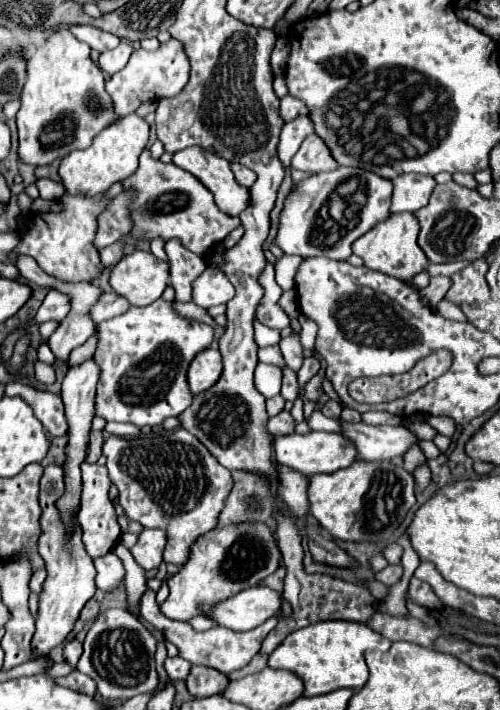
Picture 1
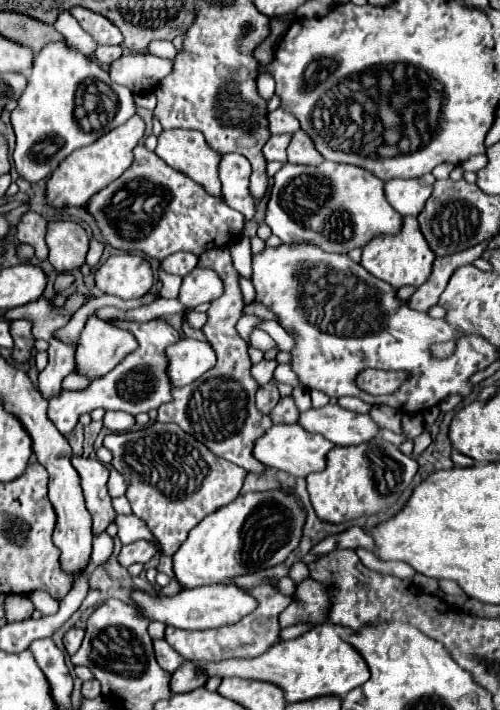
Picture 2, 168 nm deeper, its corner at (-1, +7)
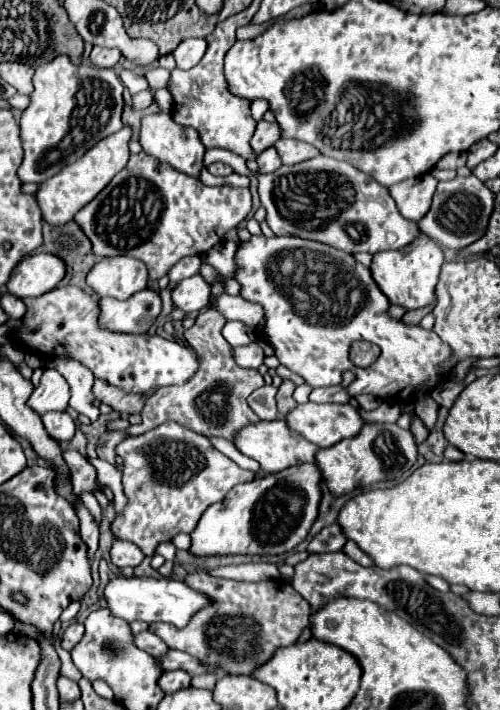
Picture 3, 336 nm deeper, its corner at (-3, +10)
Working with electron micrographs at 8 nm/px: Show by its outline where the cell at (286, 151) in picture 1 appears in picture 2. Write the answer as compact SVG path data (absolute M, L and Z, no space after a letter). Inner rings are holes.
M277 135L277 137L271 137L265 147L263 147L263 153L265 153L265 159L267 161L279 161L279 163L287 163L287 145L289 145L289 139L291 135Z

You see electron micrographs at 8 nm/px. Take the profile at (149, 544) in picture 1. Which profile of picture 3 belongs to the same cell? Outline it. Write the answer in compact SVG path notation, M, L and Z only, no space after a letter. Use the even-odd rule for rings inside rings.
M115 540L113 548L111 548L111 562L119 568L125 566L139 566L141 560L145 558L145 554L141 552L141 548L133 542L127 540Z

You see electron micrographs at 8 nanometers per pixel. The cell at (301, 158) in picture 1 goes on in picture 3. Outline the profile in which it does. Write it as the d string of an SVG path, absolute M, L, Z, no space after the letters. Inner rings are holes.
M281 138L275 144L275 148L281 154L283 164L287 164L287 166L299 164L299 162L305 162L305 160L311 160L311 158L319 156L319 150L313 148L311 144L301 142L301 140L291 140L291 138Z

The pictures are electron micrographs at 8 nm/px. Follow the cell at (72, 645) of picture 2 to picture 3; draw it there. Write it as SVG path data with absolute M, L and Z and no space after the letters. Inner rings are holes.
M73 622L73 624L63 632L61 646L63 646L65 650L73 650L73 648L81 642L83 634L85 634L85 626L83 626L83 624L79 624L79 622Z

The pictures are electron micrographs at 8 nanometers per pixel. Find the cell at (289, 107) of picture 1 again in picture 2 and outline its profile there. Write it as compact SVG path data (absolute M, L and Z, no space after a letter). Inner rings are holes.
M277 109L277 111L269 113L267 119L269 119L269 133L271 135L283 135L283 133L299 131L297 119L291 113L283 111L283 109Z

